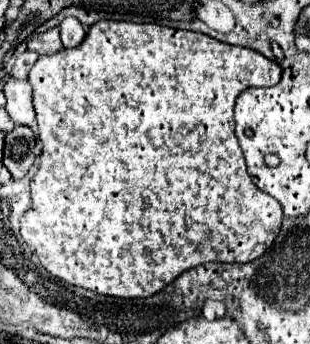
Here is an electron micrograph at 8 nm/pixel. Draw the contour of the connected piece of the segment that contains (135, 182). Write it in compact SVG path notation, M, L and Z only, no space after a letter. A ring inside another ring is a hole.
M99 20L87 30L79 48L63 48L51 56L39 56L29 72L33 86L33 104L37 112L39 138L43 142L41 166L31 184L31 210L21 218L21 236L41 260L41 264L57 278L69 278L69 284L115 298L147 298L171 284L179 274L203 262L251 262L259 258L281 230L283 210L279 202L261 192L247 174L245 158L235 136L233 106L237 96L249 86L275 86L281 80L281 66L263 54L219 42L207 34L191 30L173 30L159 24L111 22Z

